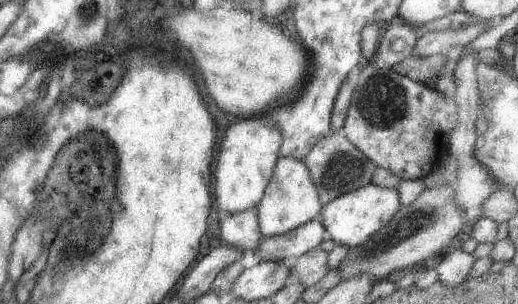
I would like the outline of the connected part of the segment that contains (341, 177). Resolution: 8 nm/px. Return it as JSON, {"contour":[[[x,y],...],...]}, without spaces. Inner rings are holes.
{"contour":[[[329,132],[320,141],[318,141],[302,158],[312,182],[316,187],[316,194],[320,204],[325,205],[333,198],[338,198],[342,193],[354,190],[370,183],[375,166],[369,160],[366,160],[346,138]]]}

